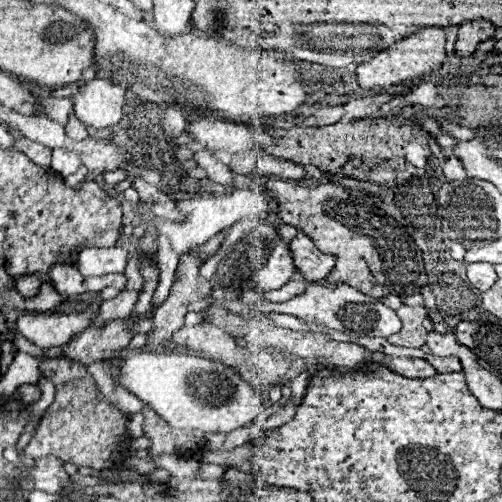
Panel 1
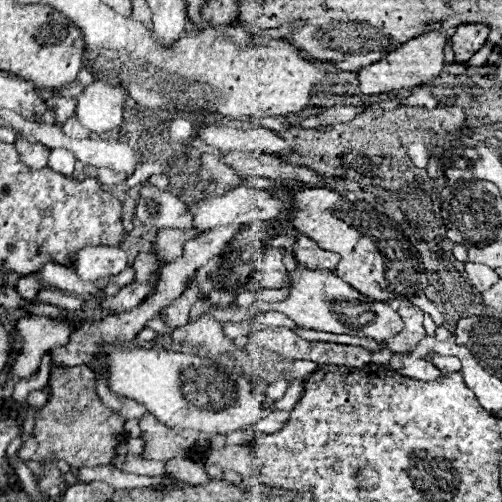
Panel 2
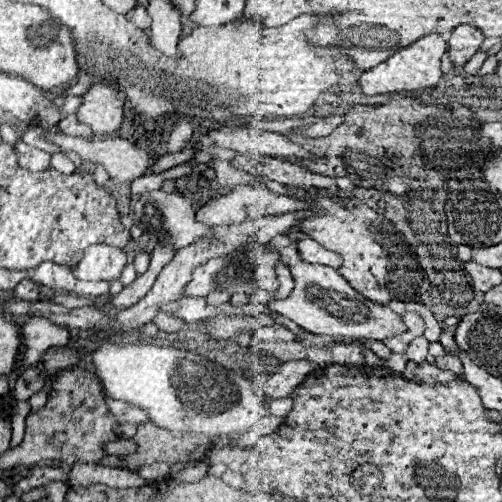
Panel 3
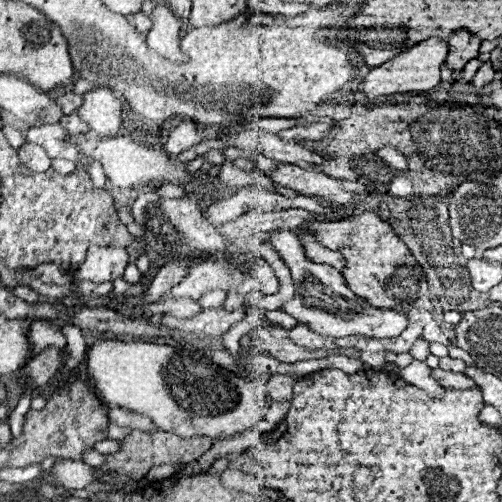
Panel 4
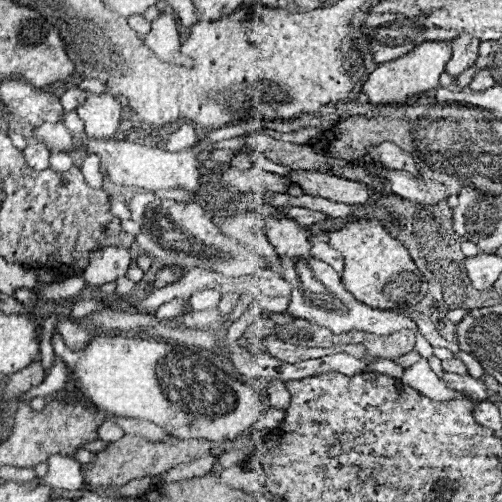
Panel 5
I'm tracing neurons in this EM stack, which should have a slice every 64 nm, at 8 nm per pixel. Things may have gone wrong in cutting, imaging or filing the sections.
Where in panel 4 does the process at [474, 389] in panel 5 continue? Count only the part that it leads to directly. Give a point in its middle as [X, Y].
[447, 379]

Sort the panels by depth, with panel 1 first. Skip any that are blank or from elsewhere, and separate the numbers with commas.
1, 2, 3, 4, 5

